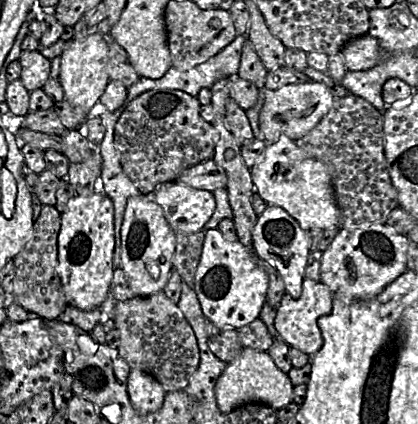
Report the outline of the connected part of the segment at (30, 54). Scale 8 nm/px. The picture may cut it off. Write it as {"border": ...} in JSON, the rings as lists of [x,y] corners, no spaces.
{"border":[[[38,50],[22,51],[18,61],[21,64],[20,80],[29,92],[42,88],[50,78],[51,62]]]}

